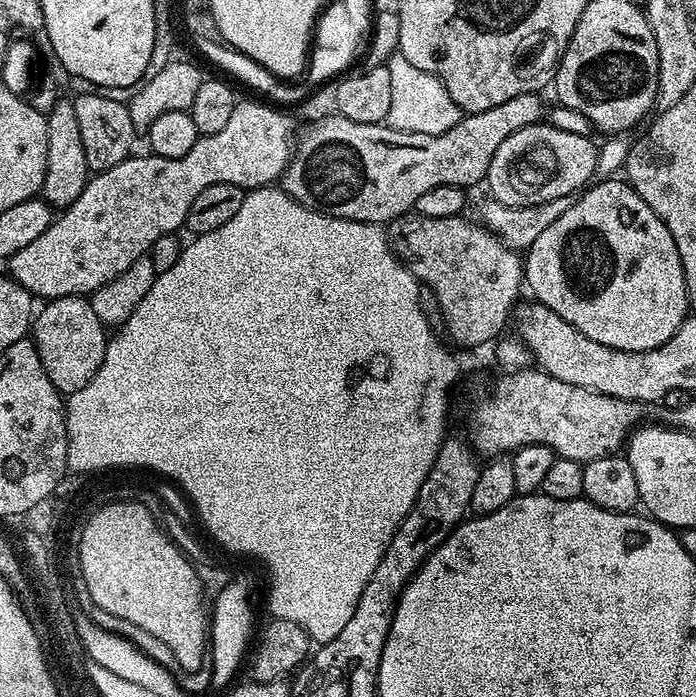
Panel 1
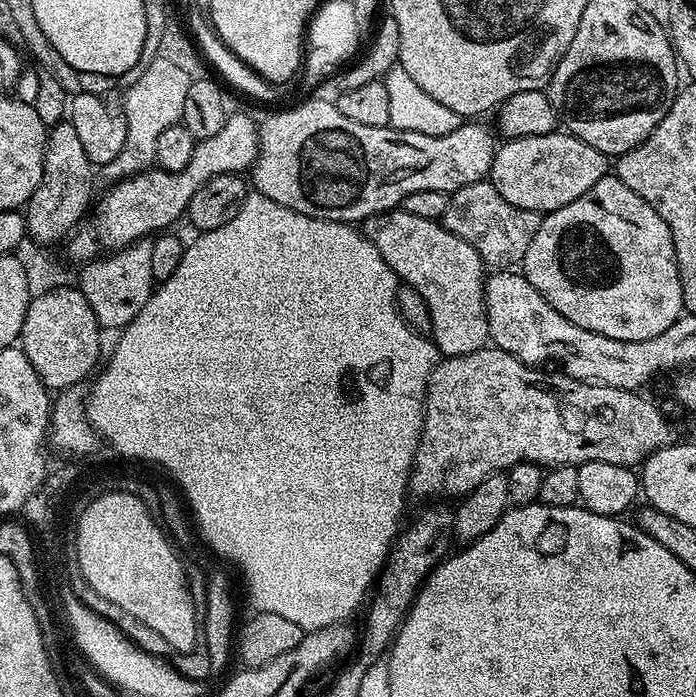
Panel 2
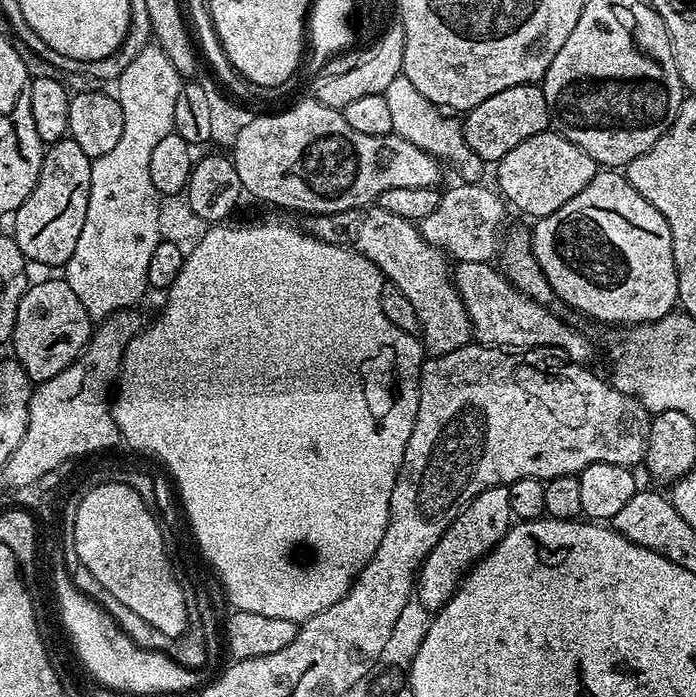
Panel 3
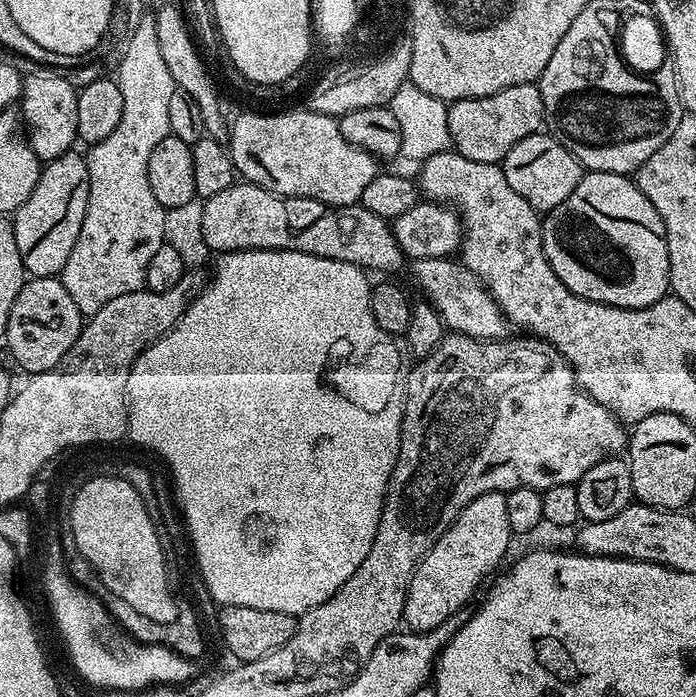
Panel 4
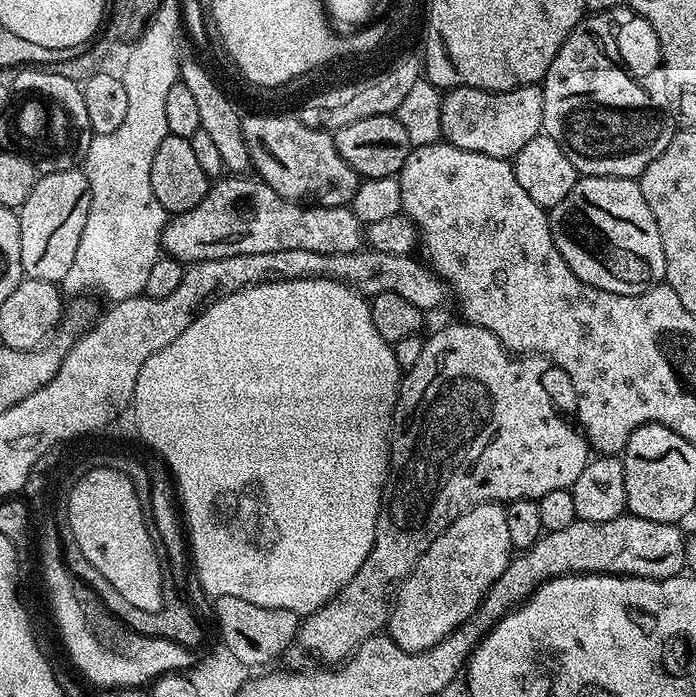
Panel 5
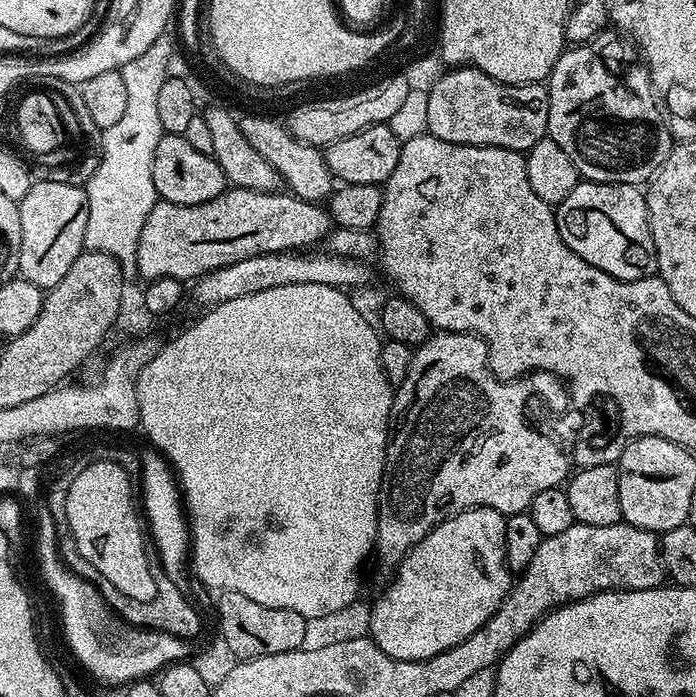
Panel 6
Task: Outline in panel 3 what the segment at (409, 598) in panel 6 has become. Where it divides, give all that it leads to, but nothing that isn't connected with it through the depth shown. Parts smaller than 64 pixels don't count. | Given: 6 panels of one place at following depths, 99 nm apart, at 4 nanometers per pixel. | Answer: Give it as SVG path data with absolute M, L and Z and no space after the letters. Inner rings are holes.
M503 484L482 490L462 508L450 526L438 538L434 550L425 558L414 580L414 596L428 610L438 610L456 592L468 569L492 551L508 532L514 517L510 510L510 494Z

